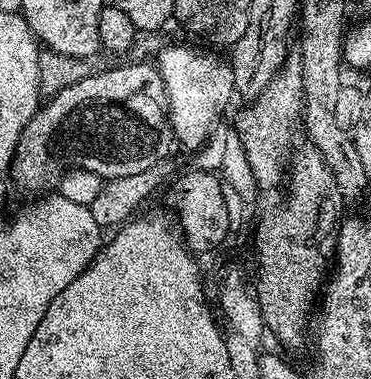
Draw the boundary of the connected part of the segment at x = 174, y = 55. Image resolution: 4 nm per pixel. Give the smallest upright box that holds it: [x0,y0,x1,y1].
[157,45,236,151]

